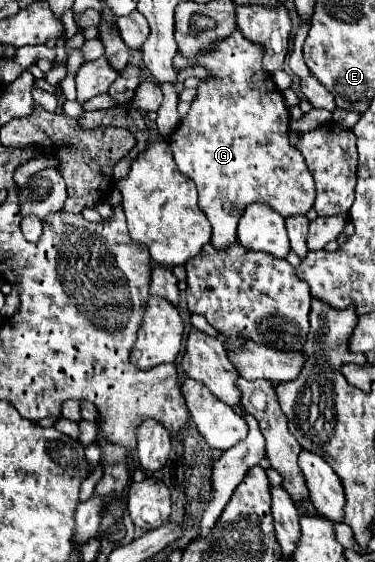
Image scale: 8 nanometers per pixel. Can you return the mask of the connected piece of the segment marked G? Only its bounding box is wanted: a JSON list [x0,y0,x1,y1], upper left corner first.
[169,30,315,248]

